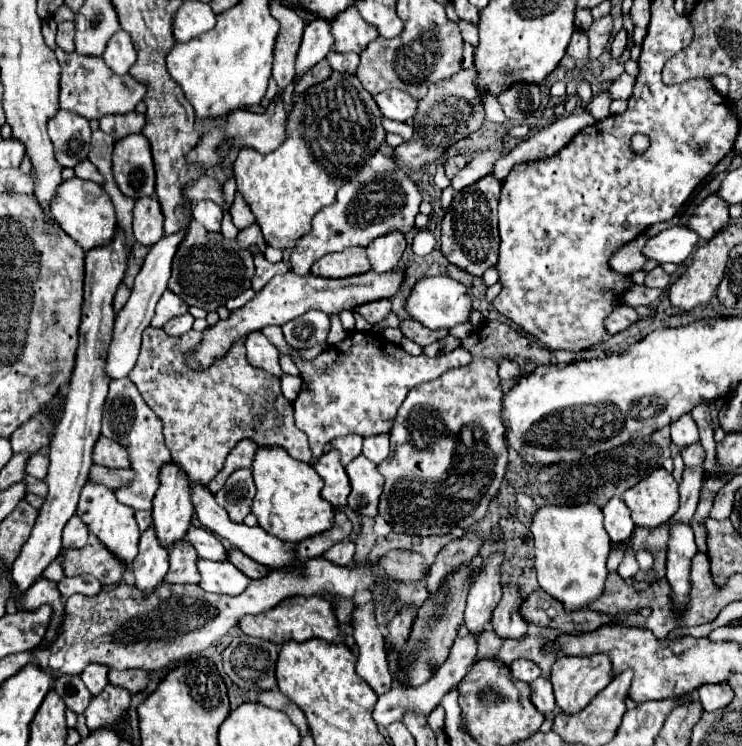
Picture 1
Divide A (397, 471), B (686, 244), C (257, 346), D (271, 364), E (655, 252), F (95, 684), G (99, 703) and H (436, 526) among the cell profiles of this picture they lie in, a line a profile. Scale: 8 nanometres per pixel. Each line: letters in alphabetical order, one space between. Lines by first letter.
A H
B E
C D
F
G

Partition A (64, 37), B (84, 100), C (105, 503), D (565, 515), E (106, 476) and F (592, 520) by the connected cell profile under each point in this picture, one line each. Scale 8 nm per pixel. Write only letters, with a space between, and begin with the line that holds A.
A
B
C
D F
E

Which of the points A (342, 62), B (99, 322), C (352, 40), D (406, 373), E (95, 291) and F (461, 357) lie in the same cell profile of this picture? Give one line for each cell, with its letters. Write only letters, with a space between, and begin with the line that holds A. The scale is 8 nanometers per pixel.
A
B E
C
D F

